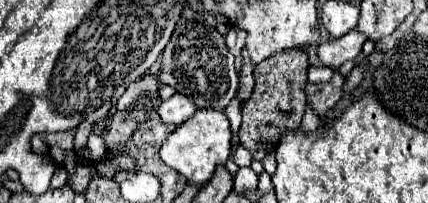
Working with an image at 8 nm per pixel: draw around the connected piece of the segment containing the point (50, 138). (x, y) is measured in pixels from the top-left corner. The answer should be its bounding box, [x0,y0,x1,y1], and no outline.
[32,130,74,166]

